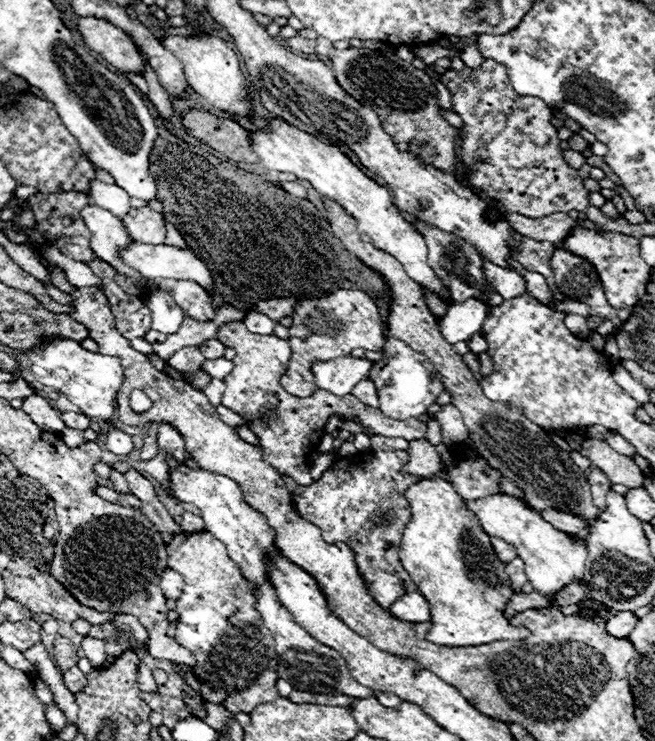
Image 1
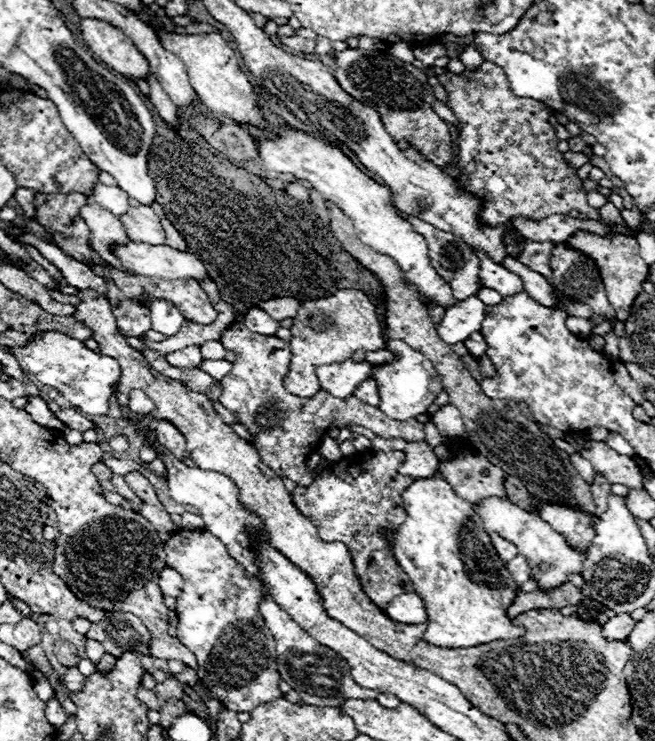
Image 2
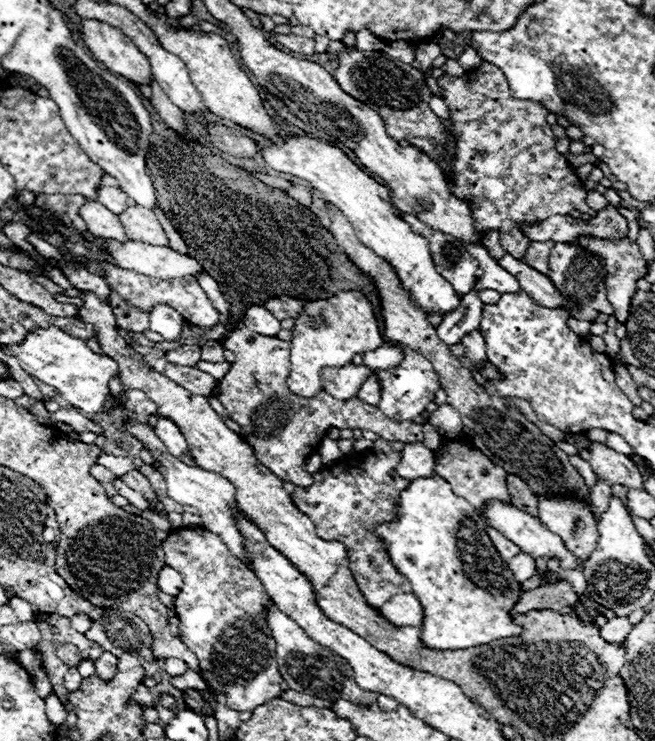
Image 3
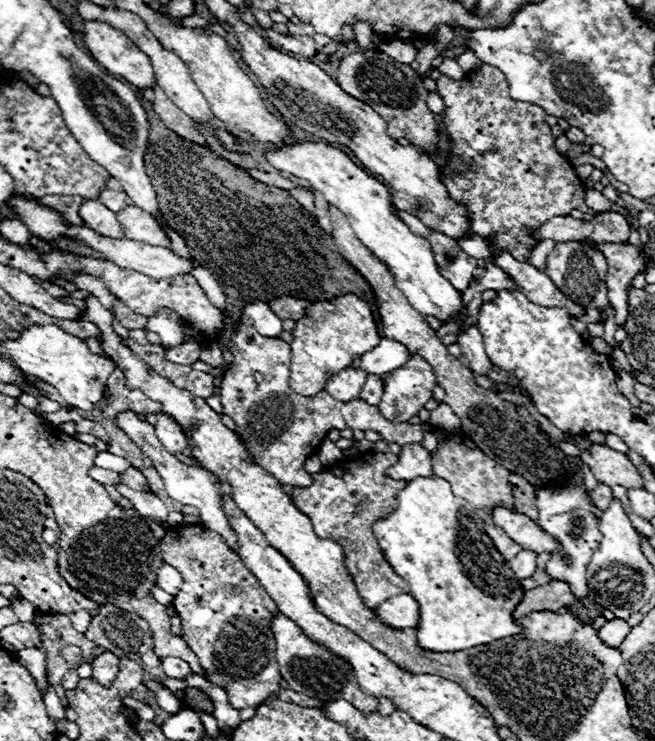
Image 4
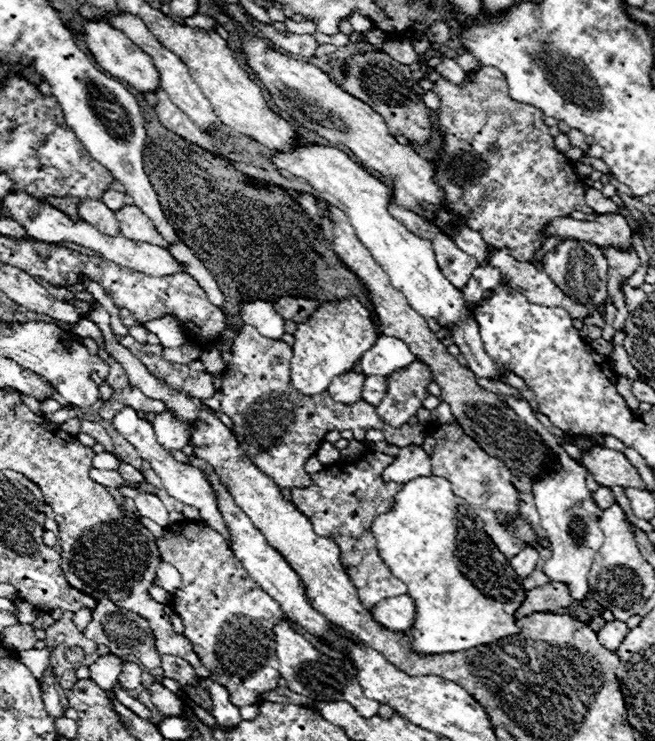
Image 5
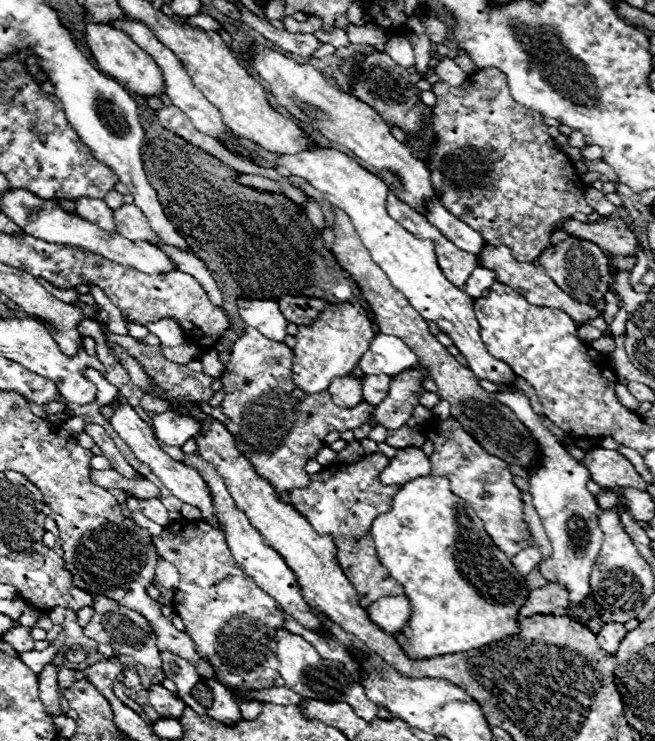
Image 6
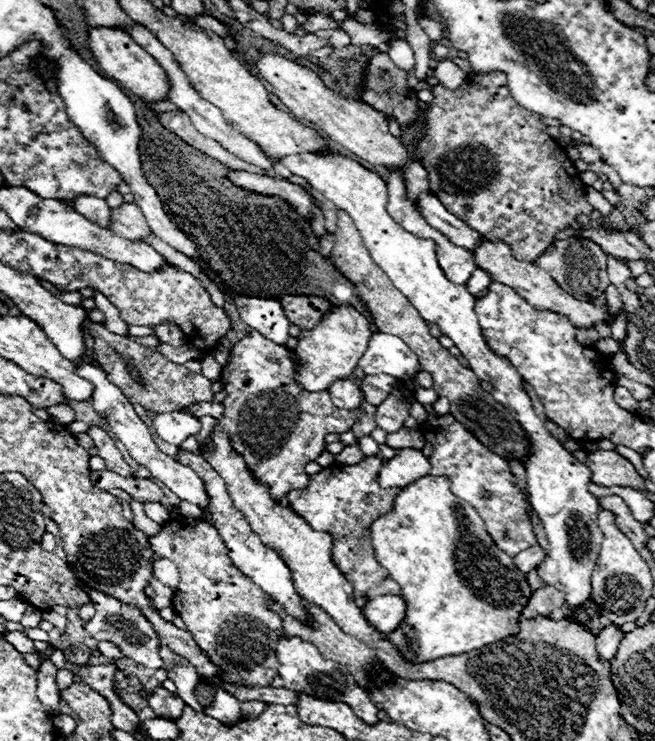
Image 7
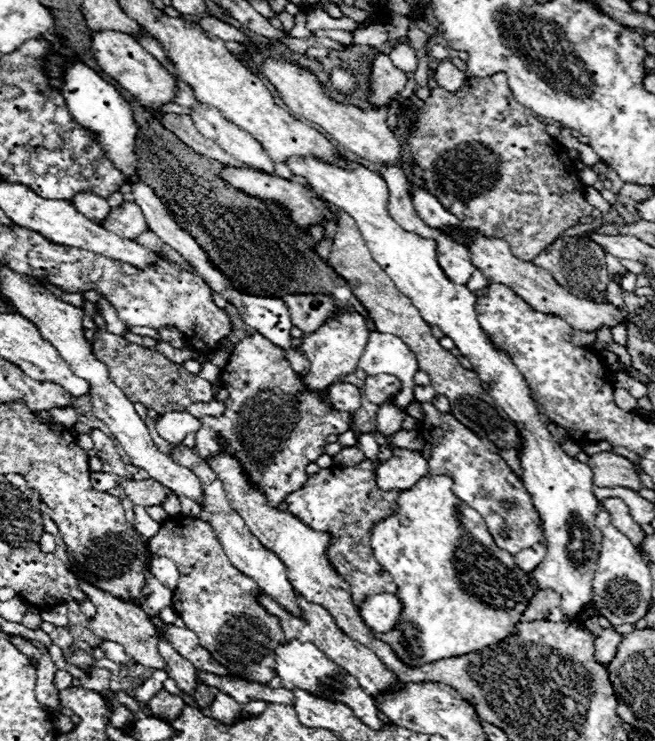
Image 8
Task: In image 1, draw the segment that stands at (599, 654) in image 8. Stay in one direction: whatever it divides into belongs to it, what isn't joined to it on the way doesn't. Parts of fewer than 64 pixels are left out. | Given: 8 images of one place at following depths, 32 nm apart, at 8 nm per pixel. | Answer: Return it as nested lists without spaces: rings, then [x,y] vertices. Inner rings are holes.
[[[620,612],[606,622],[606,632],[614,638],[628,638],[628,634],[634,630],[636,622],[638,622],[638,618],[632,612]]]

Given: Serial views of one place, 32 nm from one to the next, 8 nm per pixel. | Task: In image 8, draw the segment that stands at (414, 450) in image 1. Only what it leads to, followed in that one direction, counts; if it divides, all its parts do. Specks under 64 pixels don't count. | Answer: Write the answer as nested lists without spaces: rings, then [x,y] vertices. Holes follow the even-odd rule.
[[[396,448],[392,458],[382,462],[376,470],[376,484],[382,490],[410,490],[420,478],[428,474],[428,460],[420,452],[406,452]]]

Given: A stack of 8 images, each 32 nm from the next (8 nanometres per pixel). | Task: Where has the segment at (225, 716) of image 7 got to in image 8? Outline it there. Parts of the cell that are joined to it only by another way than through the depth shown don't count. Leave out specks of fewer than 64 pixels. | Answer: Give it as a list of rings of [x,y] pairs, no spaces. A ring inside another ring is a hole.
[[[218,692],[218,696],[214,698],[214,702],[206,708],[200,708],[206,716],[216,718],[218,722],[223,724],[232,724],[241,713],[241,705],[238,704],[232,697],[226,696],[224,692]]]

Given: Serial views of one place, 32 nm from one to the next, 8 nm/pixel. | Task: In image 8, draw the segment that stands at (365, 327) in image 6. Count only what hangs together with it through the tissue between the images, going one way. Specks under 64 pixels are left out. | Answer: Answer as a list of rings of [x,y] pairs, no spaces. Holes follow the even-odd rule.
[[[340,310],[340,314],[328,320],[322,328],[318,328],[318,332],[304,334],[300,348],[302,352],[306,352],[306,358],[310,358],[312,362],[312,370],[304,380],[306,388],[328,388],[338,376],[354,372],[366,348],[368,336],[370,336],[370,330],[366,328],[366,320],[360,314],[348,312],[348,310]]]

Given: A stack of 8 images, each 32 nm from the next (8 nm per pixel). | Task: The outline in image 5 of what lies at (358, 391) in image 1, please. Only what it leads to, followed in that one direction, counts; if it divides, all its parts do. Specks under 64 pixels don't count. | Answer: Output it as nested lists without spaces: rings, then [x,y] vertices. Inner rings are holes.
[[[366,376],[362,388],[362,400],[372,406],[378,406],[386,394],[386,382],[388,382],[386,376]]]

